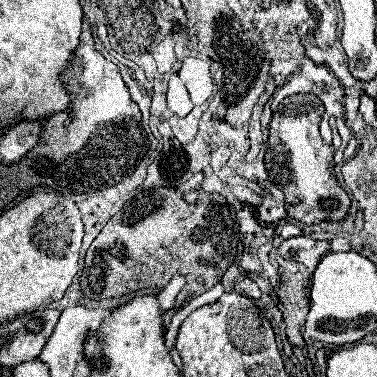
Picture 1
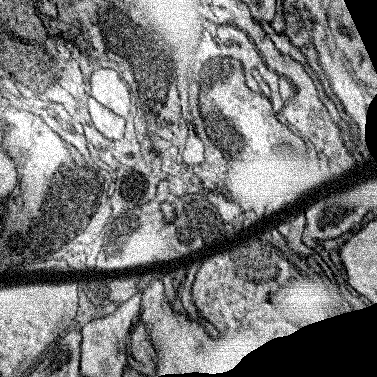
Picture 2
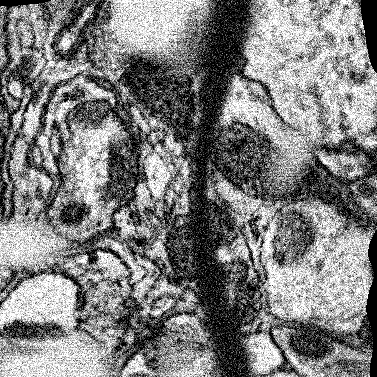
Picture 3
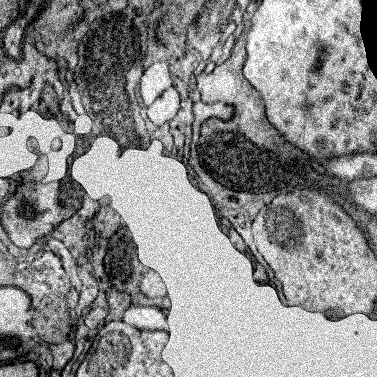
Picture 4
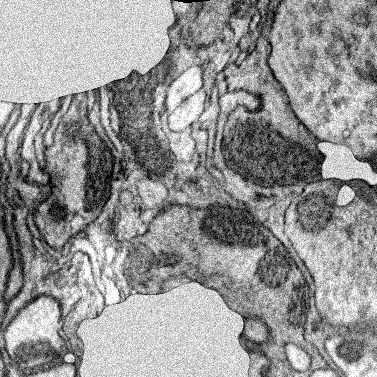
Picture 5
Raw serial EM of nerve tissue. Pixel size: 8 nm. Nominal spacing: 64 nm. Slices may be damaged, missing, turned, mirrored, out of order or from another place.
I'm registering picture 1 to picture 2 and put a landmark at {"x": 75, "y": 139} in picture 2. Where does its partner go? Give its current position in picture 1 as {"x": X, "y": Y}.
{"x": 140, "y": 99}

